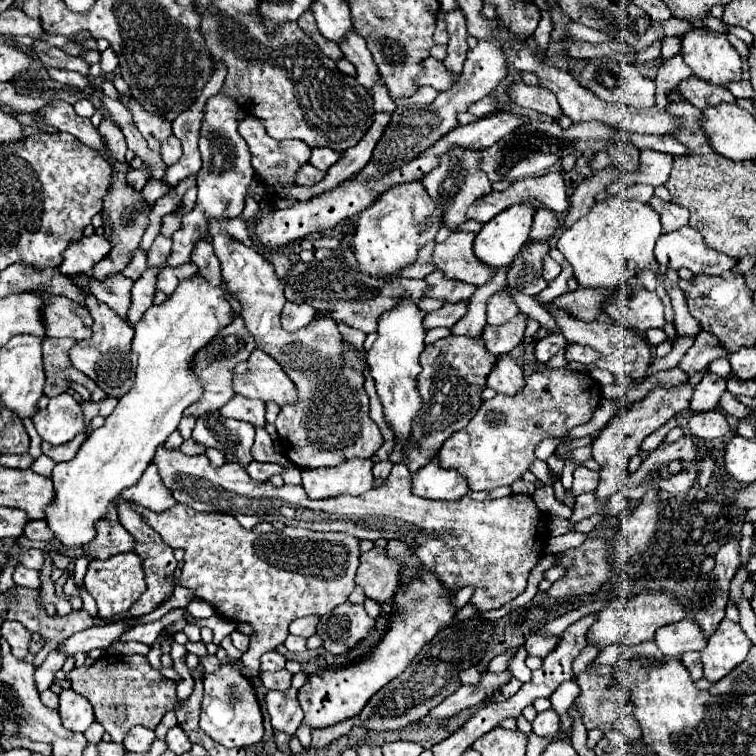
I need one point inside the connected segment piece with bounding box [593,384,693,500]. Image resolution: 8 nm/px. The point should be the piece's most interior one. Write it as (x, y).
(621, 439)

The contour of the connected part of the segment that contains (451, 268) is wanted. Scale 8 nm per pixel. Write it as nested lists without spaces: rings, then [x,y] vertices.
[[[453,232],[445,242],[433,250],[433,264],[449,280],[461,280],[473,286],[481,286],[491,280],[493,268],[481,264],[473,254],[473,232]]]

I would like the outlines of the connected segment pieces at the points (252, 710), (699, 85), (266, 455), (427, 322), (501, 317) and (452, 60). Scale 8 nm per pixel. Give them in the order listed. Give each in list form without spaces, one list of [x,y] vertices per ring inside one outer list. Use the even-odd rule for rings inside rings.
[[[235,662],[221,664],[217,672],[205,674],[203,680],[203,706],[201,706],[201,728],[215,742],[235,748],[253,746],[263,738],[263,714],[251,680],[239,670]]]
[[[691,76],[683,82],[679,82],[679,92],[683,94],[683,98],[687,102],[691,102],[693,106],[697,108],[707,108],[707,106],[719,106],[721,102],[727,102],[727,104],[735,104],[737,98],[721,88],[721,86],[709,86],[707,82],[701,82],[697,76]]]
[[[255,426],[255,442],[251,448],[251,454],[257,462],[277,462],[281,466],[291,466],[289,458],[285,458],[281,452],[273,448],[273,440],[269,438],[267,430],[263,426]]]
[[[459,302],[459,304],[443,304],[443,308],[439,308],[437,312],[425,314],[423,326],[425,326],[425,330],[439,328],[439,326],[451,328],[457,320],[463,318],[465,312],[467,312],[467,302]]]
[[[501,290],[489,298],[487,304],[487,324],[503,324],[511,320],[519,312],[517,304],[513,302],[513,296],[509,290]]]
[[[453,10],[445,14],[445,24],[447,24],[447,34],[449,34],[449,44],[447,44],[447,56],[445,56],[445,66],[453,74],[453,82],[461,76],[465,54],[467,54],[467,22],[461,10]]]

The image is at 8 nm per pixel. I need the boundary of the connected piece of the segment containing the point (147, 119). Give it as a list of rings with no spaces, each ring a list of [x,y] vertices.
[[[135,100],[125,102],[125,106],[131,112],[137,130],[143,134],[143,138],[147,140],[151,150],[159,151],[161,142],[165,142],[169,136],[173,136],[173,128],[171,128],[173,122],[169,122],[167,118],[157,118],[155,114],[141,110],[141,104]]]

